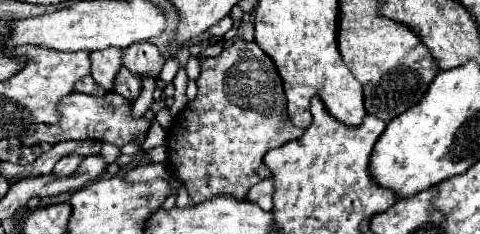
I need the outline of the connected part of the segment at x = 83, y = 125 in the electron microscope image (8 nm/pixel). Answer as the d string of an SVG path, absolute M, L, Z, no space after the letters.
M72 92L66 98L62 98L58 110L62 114L60 122L58 124L48 124L48 126L46 124L38 126L38 132L34 136L28 136L24 140L24 146L42 144L42 142L56 144L56 142L62 142L62 140L96 140L96 142L110 142L110 144L116 144L116 146L122 148L124 144L128 144L134 138L144 138L148 128L150 128L150 122L146 122L144 118L140 118L140 120L132 118L130 102L116 92L108 92L100 98L90 96L90 94L86 96L86 94Z

